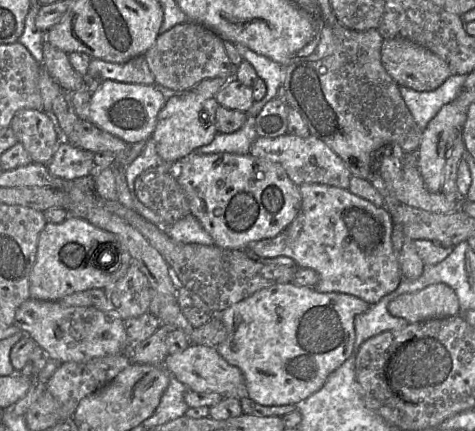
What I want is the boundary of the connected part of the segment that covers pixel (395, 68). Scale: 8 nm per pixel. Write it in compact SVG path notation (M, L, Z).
M401 37L384 39L381 62L392 79L403 87L415 91L432 91L452 75L448 64L430 50Z

